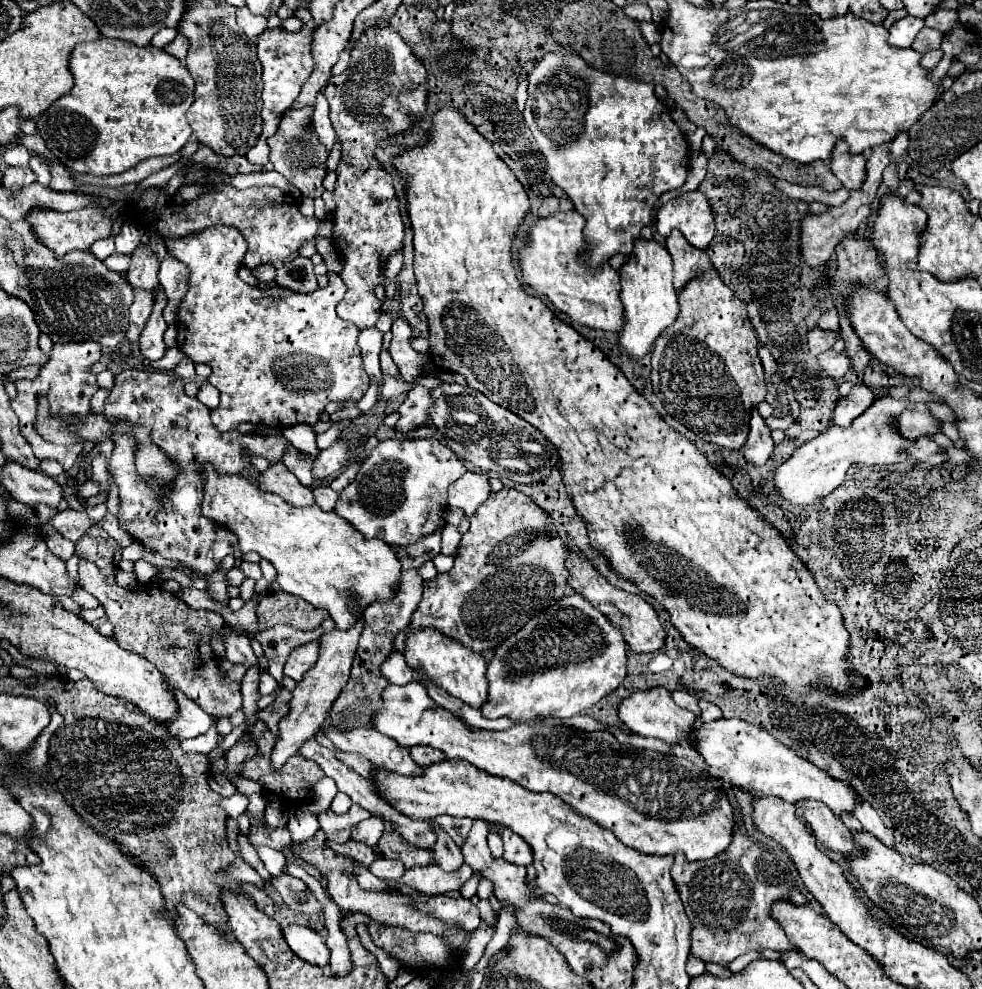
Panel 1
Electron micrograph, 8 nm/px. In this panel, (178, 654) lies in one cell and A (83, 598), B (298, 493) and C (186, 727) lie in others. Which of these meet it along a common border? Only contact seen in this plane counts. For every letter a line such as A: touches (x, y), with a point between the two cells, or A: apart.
A: touches (91, 594)
B: apart
C: touches (195, 702)

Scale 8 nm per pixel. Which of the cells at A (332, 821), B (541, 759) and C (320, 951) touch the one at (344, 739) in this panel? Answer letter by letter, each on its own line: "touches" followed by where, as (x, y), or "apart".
A: apart
B: touches (389, 737)
C: apart

